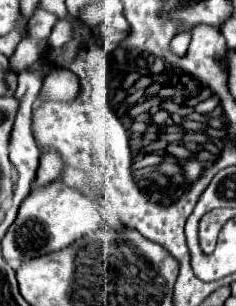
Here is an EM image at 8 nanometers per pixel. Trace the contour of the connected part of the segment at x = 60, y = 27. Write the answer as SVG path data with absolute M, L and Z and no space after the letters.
M57 21L57 23L55 23L55 31L53 31L51 37L49 37L49 45L51 45L51 47L61 47L61 45L65 45L71 37L73 37L73 27L71 27L71 23L67 23L67 21Z

